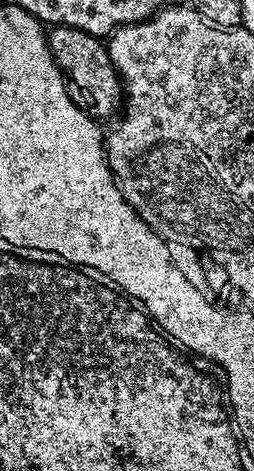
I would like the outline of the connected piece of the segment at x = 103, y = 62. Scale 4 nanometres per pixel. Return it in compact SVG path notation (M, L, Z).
M53 26L48 29L49 49L70 89L69 97L75 106L98 122L108 116L116 117L123 104L123 80L111 62L108 47L98 37L83 30Z

